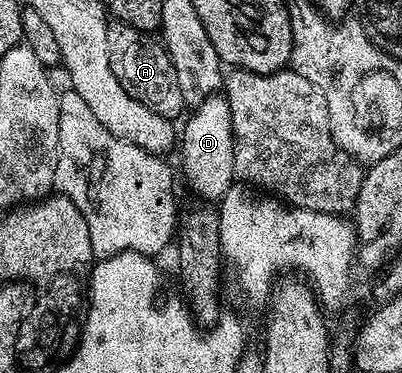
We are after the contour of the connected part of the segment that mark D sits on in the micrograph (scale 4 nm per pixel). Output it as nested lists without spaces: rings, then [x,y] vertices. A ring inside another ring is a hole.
[[[215,95],[201,101],[193,110],[190,118],[185,118],[186,126],[180,129],[180,145],[182,141],[182,169],[186,172],[186,181],[190,189],[195,193],[195,198],[206,203],[217,203],[235,184],[236,174],[234,171],[234,132],[232,131],[232,115],[226,102],[225,96]]]

